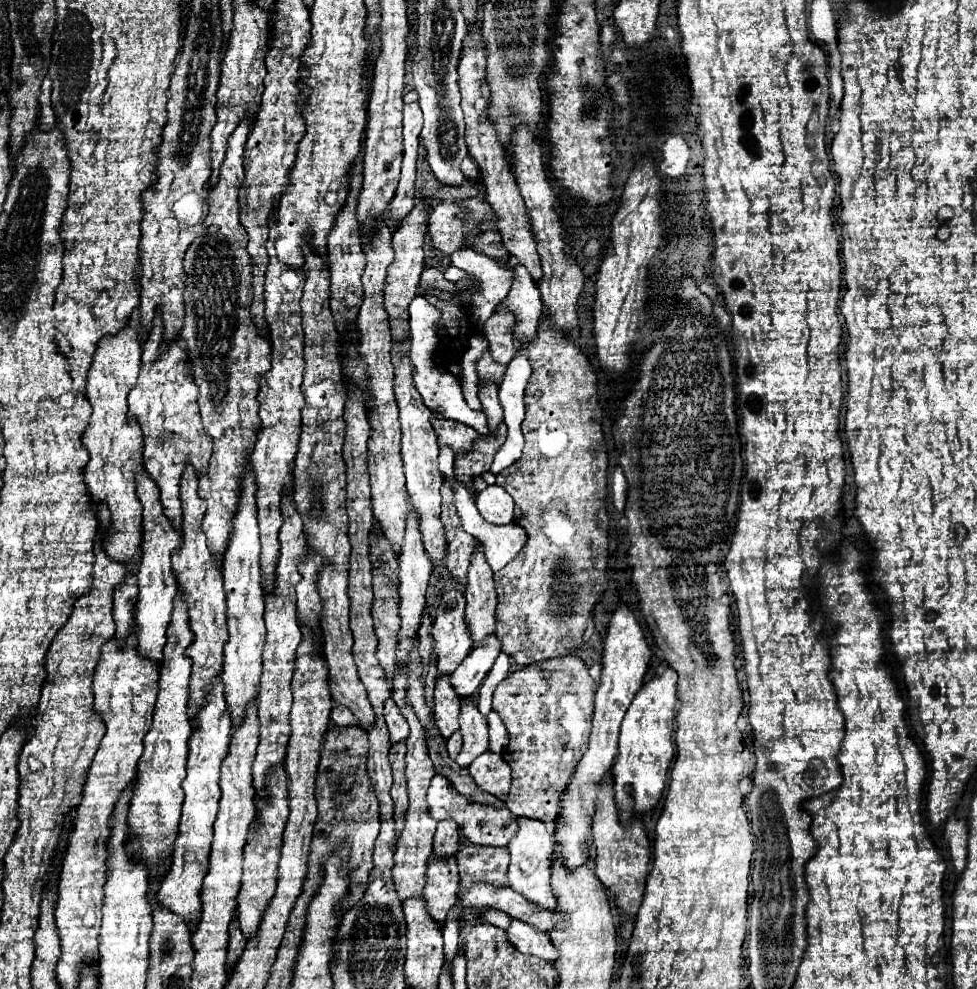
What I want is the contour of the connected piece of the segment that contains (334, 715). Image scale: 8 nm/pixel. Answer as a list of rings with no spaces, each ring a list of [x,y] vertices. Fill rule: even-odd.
[[[339,705],[331,711],[331,719],[339,727],[359,727],[359,721],[355,721],[355,715],[345,709],[345,705]]]

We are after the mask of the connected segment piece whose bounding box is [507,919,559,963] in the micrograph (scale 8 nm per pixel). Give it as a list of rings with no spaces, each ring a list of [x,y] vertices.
[[[513,919],[507,929],[507,935],[513,947],[517,947],[517,951],[525,955],[537,955],[549,963],[553,963],[555,957],[559,957],[559,953],[555,953],[555,947],[551,945],[551,939],[545,933],[539,933],[533,925]]]

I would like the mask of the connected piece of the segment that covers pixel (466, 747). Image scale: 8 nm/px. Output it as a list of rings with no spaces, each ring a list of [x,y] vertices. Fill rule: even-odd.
[[[461,699],[461,735],[463,735],[463,749],[457,755],[457,765],[461,769],[467,769],[479,753],[485,753],[489,749],[489,733],[487,733],[487,719],[479,713],[473,699]]]

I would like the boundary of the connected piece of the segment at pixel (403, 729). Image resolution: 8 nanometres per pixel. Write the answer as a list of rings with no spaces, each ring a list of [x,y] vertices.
[[[393,699],[385,701],[385,721],[387,721],[387,727],[389,727],[389,741],[391,741],[391,745],[401,743],[401,741],[407,739],[409,725],[407,725],[405,717],[401,715],[401,711],[395,705]]]

